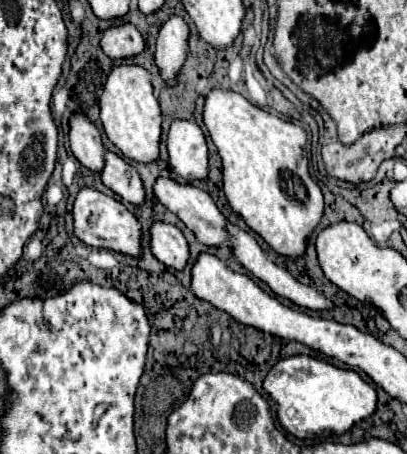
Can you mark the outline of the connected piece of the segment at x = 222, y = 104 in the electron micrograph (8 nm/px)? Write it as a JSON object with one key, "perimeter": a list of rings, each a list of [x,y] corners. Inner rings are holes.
{"perimeter":[[[211,89],[203,105],[203,123],[209,131],[211,141],[217,147],[217,153],[223,163],[223,193],[229,207],[241,215],[251,231],[263,237],[277,253],[287,257],[301,257],[309,233],[319,225],[323,215],[323,195],[319,185],[309,175],[309,161],[303,155],[305,129],[279,119],[273,113],[263,111],[261,107],[249,103],[243,95],[229,89]]]}

